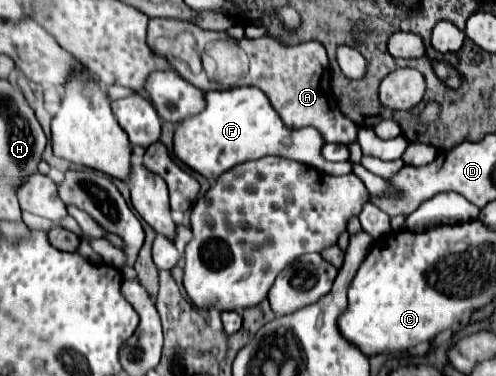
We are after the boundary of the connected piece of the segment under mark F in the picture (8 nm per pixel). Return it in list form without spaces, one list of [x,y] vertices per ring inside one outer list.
[[[258,88],[210,90],[204,92],[204,100],[206,100],[206,108],[202,112],[184,118],[176,126],[174,154],[186,166],[206,176],[208,180],[218,178],[234,164],[256,160],[268,154],[286,156],[310,166],[318,166],[326,162],[320,156],[320,146],[324,144],[322,136],[314,128],[300,128],[290,132],[262,90]]]

